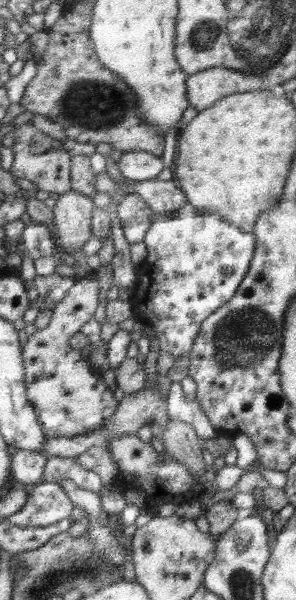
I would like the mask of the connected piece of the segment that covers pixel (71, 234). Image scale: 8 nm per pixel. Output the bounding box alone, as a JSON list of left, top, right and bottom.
[54,191,95,254]

